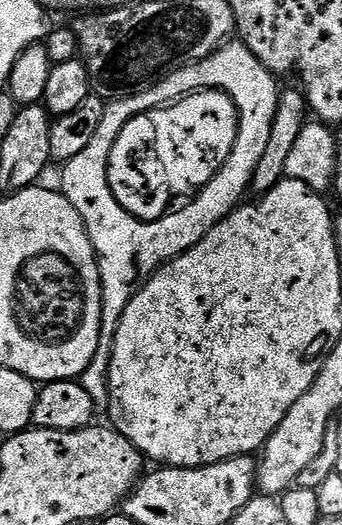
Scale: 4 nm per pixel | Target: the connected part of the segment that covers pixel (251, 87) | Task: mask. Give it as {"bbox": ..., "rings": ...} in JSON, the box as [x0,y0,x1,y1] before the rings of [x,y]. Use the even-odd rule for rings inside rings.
{"bbox":[58,40,282,408],"rings":[[[229,40],[210,56],[170,72],[158,84],[146,88],[146,92],[109,101],[102,112],[102,124],[98,124],[98,132],[91,138],[88,147],[79,156],[74,156],[74,160],[63,163],[61,170],[64,171],[60,174],[58,186],[66,200],[78,208],[78,216],[82,216],[86,224],[86,232],[94,244],[96,263],[100,269],[100,285],[104,288],[98,352],[94,352],[94,360],[90,360],[86,372],[82,372],[78,379],[96,407],[104,408],[108,405],[108,377],[110,360],[114,360],[114,336],[118,336],[122,312],[126,312],[126,304],[130,304],[133,294],[138,293],[160,267],[194,248],[194,244],[198,244],[198,240],[202,240],[202,236],[206,236],[214,224],[226,220],[226,216],[230,216],[230,212],[234,212],[245,201],[244,193],[249,193],[254,171],[266,153],[266,144],[270,144],[270,130],[274,128],[274,118],[280,107],[282,90],[276,87],[276,82],[277,79],[265,68],[262,60],[250,52],[246,43]],[[199,90],[220,90],[234,100],[240,117],[234,148],[214,180],[192,194],[183,203],[185,206],[181,210],[173,209],[153,222],[136,219],[118,204],[111,191],[107,176],[111,149],[121,135],[122,128],[134,117],[139,114],[150,115],[153,110],[185,98],[187,94],[197,94]]]}

